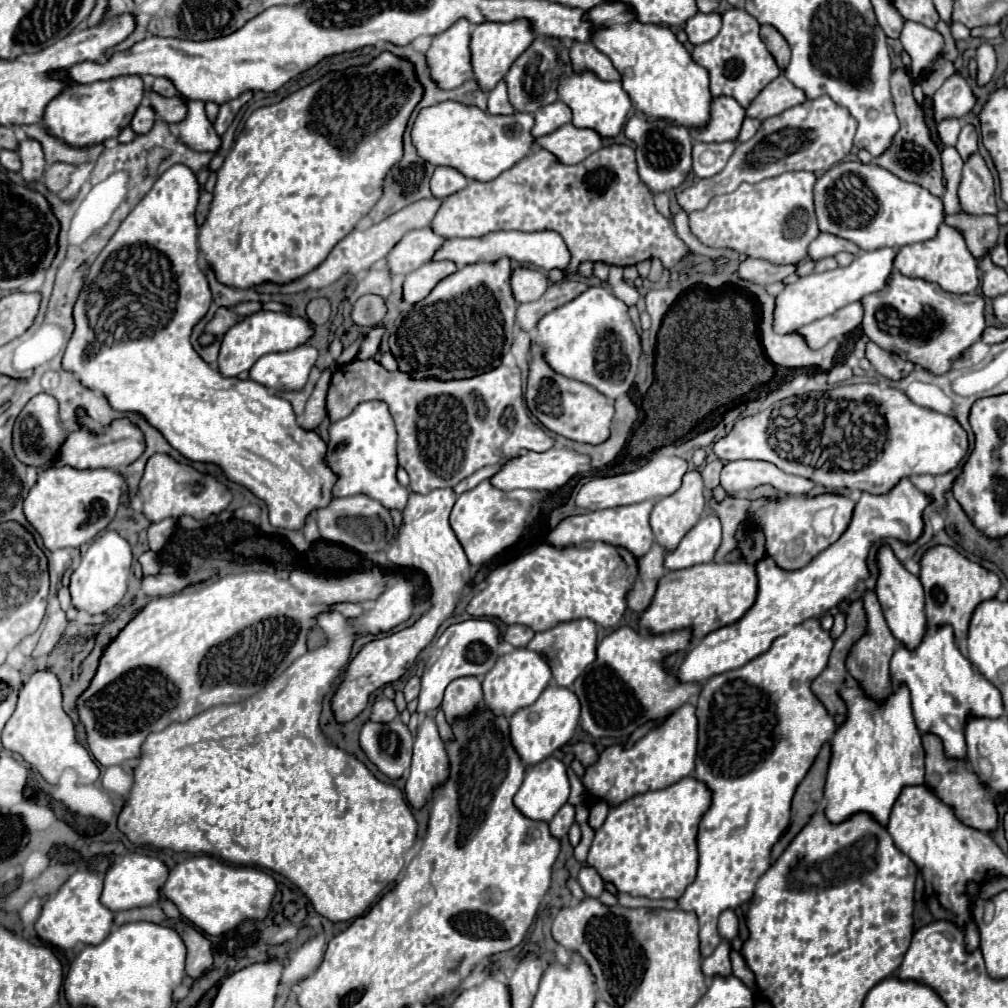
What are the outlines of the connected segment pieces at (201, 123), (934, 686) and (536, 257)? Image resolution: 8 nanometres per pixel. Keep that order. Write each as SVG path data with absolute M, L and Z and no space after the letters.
M182 97L188 113L180 123L174 123L170 129L172 133L176 131L178 141L182 141L186 147L194 149L194 151L218 151L220 147L220 137L216 135L212 121L206 115L204 103L202 101L192 101Z
M950 625L940 629L928 629L920 647L914 651L900 647L890 661L890 675L894 689L898 689L900 685L908 687L918 731L922 735L936 735L944 745L946 757L950 759L966 759L966 719L996 719L1004 715L1000 691L990 681L986 681L960 653Z
M498 231L498 233L488 233L484 237L476 237L476 239L448 239L438 253L434 255L436 261L448 259L454 261L458 267L464 265L472 265L472 263L496 263L502 257L514 259L518 265L522 267L538 267L542 271L552 271L552 269L560 269L560 271L568 271L570 267L570 251L566 249L566 243L562 241L562 237L554 231L536 231L536 233L522 233L522 231Z

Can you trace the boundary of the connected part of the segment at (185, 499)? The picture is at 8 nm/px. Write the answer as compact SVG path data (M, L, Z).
M160 453L148 459L144 477L140 481L138 497L144 503L144 515L154 523L182 515L190 515L194 519L208 519L210 515L218 515L220 511L224 511L232 501L232 493L224 483L216 481L206 473L200 473L192 465L182 465L170 455Z

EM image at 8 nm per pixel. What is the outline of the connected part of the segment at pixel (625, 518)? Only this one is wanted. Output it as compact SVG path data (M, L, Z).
M642 501L642 503L634 503L634 505L592 511L588 515L568 517L554 531L550 531L548 543L564 547L564 545L576 545L582 541L604 541L604 543L628 549L634 557L642 557L650 551L650 547L654 543L654 535L648 525L648 517L650 517L652 507L654 507L654 501Z

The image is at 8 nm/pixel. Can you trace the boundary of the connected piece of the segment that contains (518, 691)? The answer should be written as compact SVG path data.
M520 647L514 653L504 655L502 659L498 659L494 669L486 673L486 677L482 681L484 703L494 713L512 717L518 709L532 705L540 697L540 693L548 687L550 681L552 681L552 671L550 671L548 661L540 653L530 651L526 647Z

